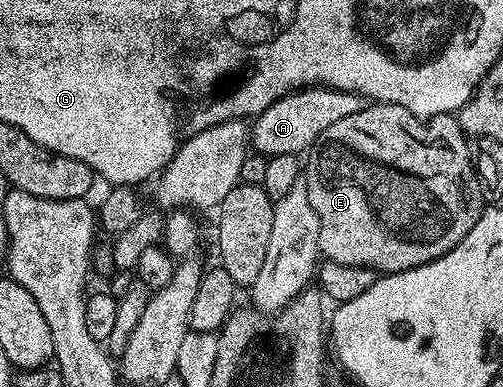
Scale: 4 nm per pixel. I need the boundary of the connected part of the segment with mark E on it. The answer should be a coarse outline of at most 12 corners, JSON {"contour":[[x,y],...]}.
{"contour":[[372,102],[305,152],[319,254],[383,275],[485,209],[454,114]]}

